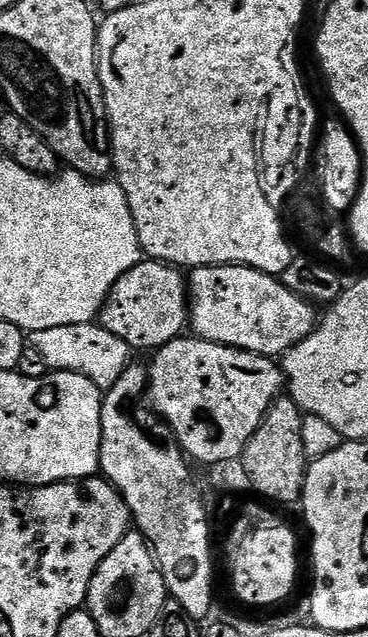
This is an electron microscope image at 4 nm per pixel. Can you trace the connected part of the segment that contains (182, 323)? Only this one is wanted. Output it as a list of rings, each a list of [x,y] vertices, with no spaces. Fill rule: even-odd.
[[[143,258],[112,285],[110,296],[102,306],[100,326],[108,329],[108,333],[116,333],[135,352],[153,353],[179,338],[187,330],[189,317],[187,276],[169,263]]]

